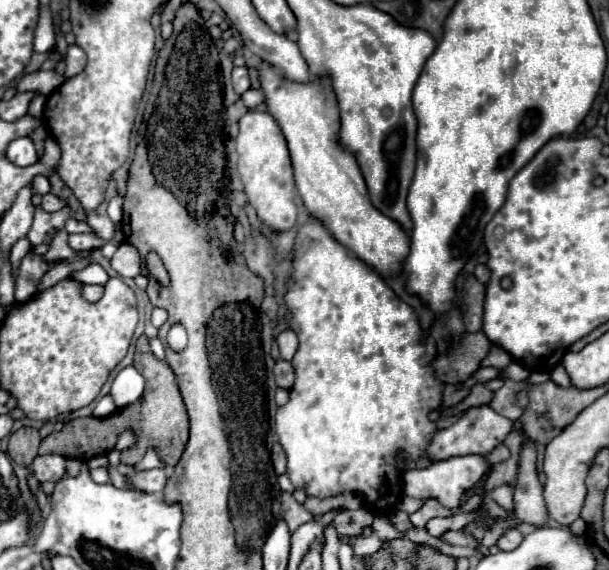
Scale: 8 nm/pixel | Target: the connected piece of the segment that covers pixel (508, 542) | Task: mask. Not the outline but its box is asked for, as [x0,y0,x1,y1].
[497,528,523,550]

